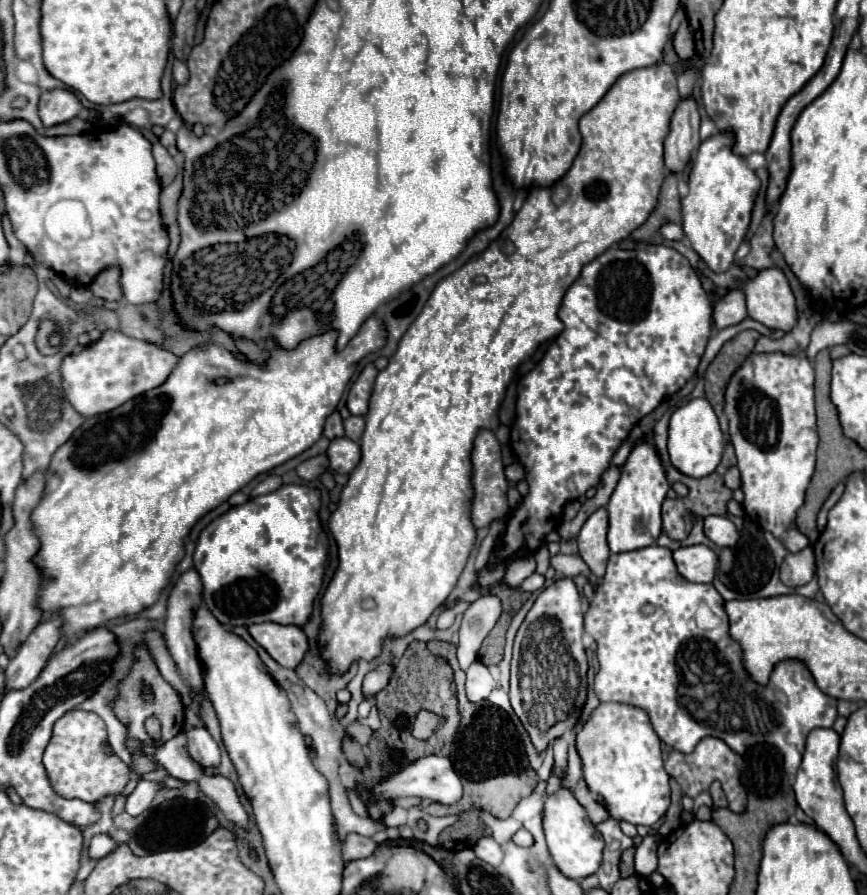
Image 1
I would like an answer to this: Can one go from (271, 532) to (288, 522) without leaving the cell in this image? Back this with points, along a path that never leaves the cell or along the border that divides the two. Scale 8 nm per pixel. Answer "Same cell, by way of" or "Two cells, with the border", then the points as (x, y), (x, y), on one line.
Same cell, by way of (279, 530)

